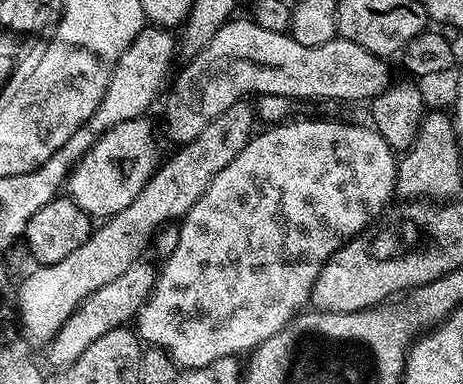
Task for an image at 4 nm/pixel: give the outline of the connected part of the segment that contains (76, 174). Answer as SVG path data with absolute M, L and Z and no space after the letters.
M139 116L111 128L84 157L76 161L66 181L67 195L87 216L107 218L126 210L150 182L161 163L156 132L148 118Z

